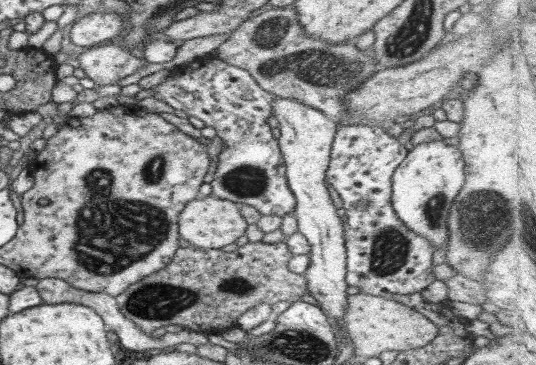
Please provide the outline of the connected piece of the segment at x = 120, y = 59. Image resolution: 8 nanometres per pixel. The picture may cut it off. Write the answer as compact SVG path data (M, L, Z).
M111 42L85 49L78 57L80 68L96 85L115 85L123 77L145 67L147 61L133 57L131 53Z

